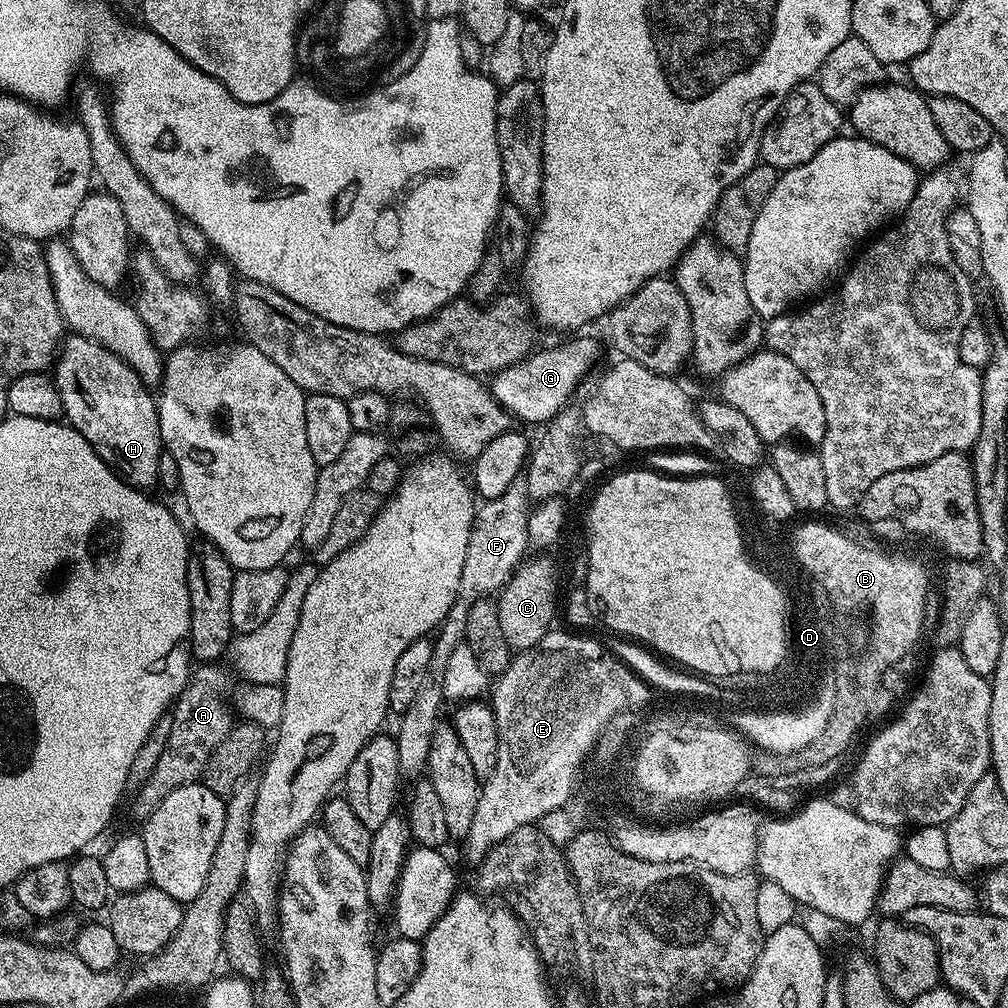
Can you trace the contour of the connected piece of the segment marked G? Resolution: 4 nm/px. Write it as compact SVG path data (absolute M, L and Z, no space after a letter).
M576 334L557 348L533 351L519 364L502 369L491 377L490 391L493 398L509 412L532 423L547 425L561 410L569 407L568 399L576 392L580 379L600 360L600 344L588 334Z

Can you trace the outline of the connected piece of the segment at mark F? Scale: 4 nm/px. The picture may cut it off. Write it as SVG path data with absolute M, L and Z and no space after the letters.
M518 478L498 498L485 501L477 509L476 521L472 525L470 542L467 543L466 556L463 560L459 594L451 604L447 617L437 628L433 639L431 664L423 679L425 684L428 684L428 680L436 680L432 688L436 688L441 695L444 688L444 673L450 663L450 655L458 645L465 641L468 612L472 604L480 597L485 597L490 590L499 591L519 567L527 553L529 508L528 487L522 478Z

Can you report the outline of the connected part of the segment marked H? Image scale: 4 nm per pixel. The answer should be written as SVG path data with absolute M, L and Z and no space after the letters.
M69 335L54 361L54 383L64 407L62 416L133 488L152 490L160 479L160 423L153 393L118 354L85 336Z

